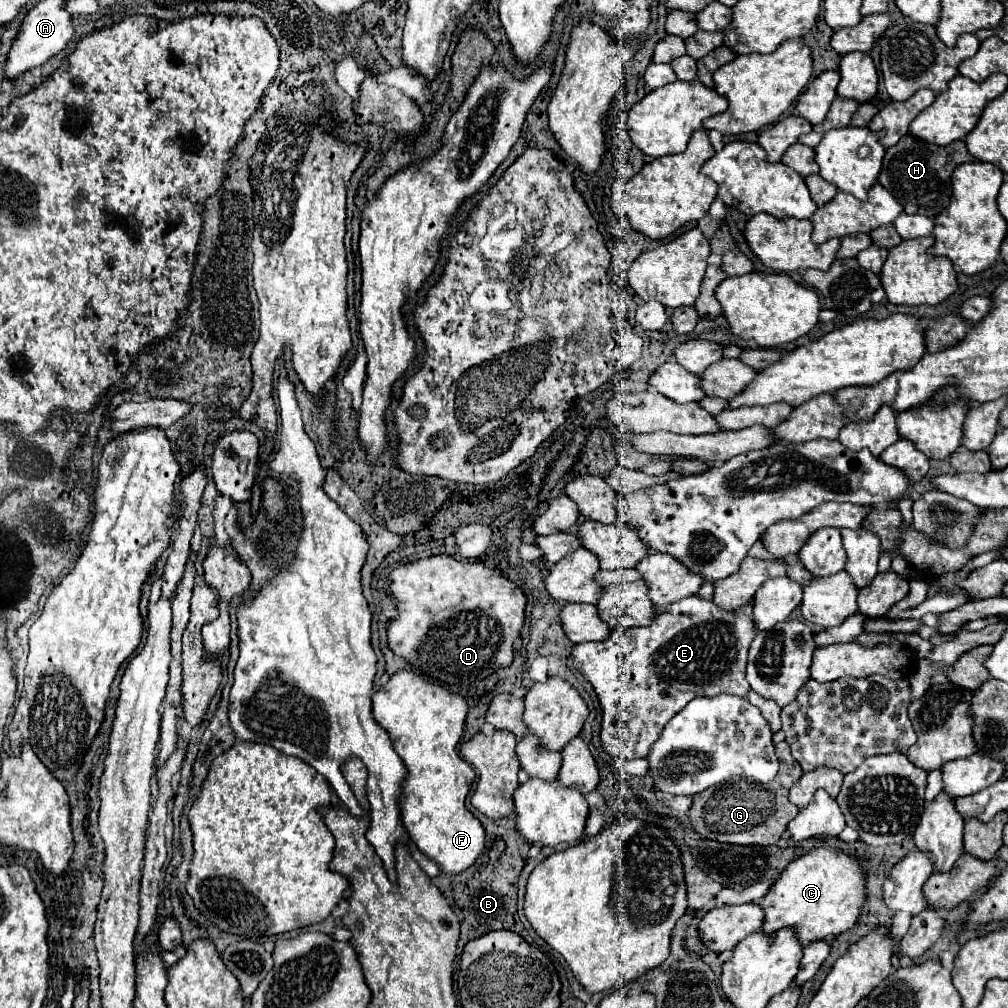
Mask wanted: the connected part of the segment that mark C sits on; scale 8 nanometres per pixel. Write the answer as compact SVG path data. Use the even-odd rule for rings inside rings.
M819 845L811 853L791 861L779 875L779 879L771 885L763 901L759 903L765 911L763 919L763 933L773 935L777 929L793 927L797 939L805 945L801 967L797 973L795 983L803 985L809 981L825 957L831 953L829 941L845 931L849 931L861 913L861 905L865 901L865 875L861 867L863 859L845 855L829 845ZM815 941L815 943L813 943ZM809 943L809 945L807 945Z

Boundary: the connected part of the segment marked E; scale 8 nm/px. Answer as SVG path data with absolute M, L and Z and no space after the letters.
M693 595L665 607L659 615L655 615L651 625L629 629L617 627L605 641L573 645L571 657L577 663L579 673L593 685L603 711L599 733L603 751L621 759L645 757L667 721L671 721L671 717L677 715L691 699L719 693L747 697L749 683L745 679L745 665L755 633L757 629L749 615L741 611L721 611L715 603Z

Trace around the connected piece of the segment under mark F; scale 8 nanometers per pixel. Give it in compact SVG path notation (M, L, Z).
M413 671L395 673L379 691L373 693L373 719L389 733L393 741L393 749L401 755L403 765L407 767L407 777L403 779L403 791L399 795L399 811L401 821L417 845L417 849L433 859L437 867L447 875L459 875L469 869L479 853L485 847L485 829L481 821L465 807L465 797L475 779L475 771L469 763L465 763L457 753L457 743L463 735L467 701L447 689L429 683L423 675L415 675Z

